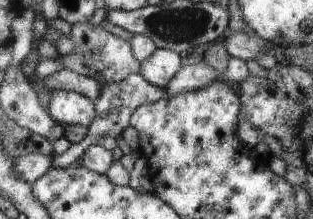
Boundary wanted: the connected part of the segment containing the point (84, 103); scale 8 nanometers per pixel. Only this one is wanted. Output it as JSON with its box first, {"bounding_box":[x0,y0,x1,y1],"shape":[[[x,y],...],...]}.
{"bounding_box":[47,89,95,126],"shape":[[[57,89],[50,92],[47,106],[51,118],[61,126],[91,126],[95,120],[95,105],[87,96],[75,90]]]}

